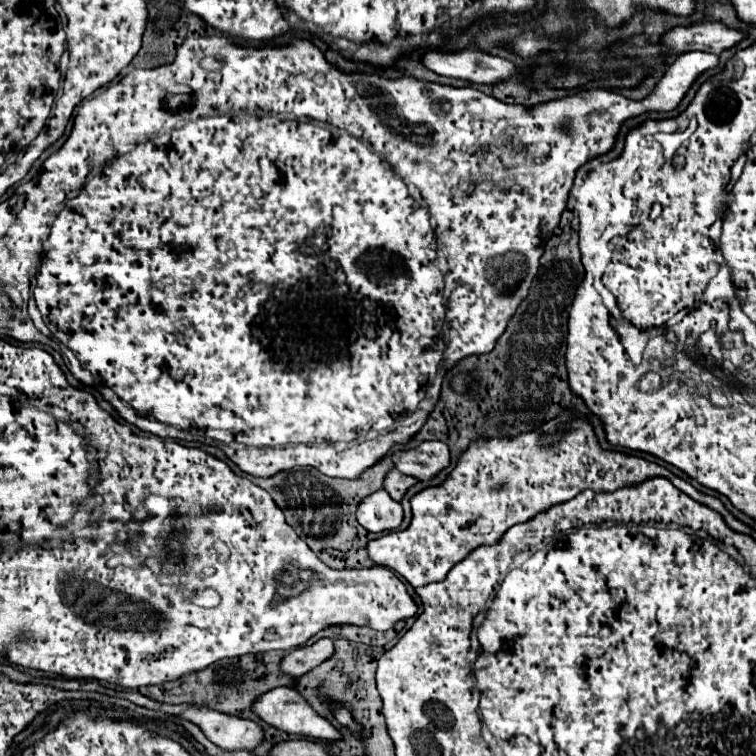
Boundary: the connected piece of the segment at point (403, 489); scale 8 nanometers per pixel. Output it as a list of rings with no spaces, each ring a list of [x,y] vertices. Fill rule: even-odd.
[[[393,469],[389,475],[387,475],[387,481],[385,481],[385,491],[395,499],[395,501],[401,501],[403,495],[417,483],[415,477],[407,477],[403,473],[399,473],[397,469]]]

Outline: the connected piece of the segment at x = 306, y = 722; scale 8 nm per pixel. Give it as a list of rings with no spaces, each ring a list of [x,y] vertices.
[[[277,687],[271,693],[265,693],[255,703],[255,713],[265,723],[285,733],[303,733],[325,741],[343,739],[343,735],[325,717],[321,717],[299,691],[291,687]]]

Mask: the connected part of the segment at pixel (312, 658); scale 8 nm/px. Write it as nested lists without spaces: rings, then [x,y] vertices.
[[[319,639],[313,645],[305,645],[305,647],[291,651],[283,659],[283,673],[291,673],[293,677],[301,677],[301,675],[309,673],[311,669],[315,669],[315,665],[321,665],[323,661],[333,657],[333,653],[335,653],[333,641]]]

